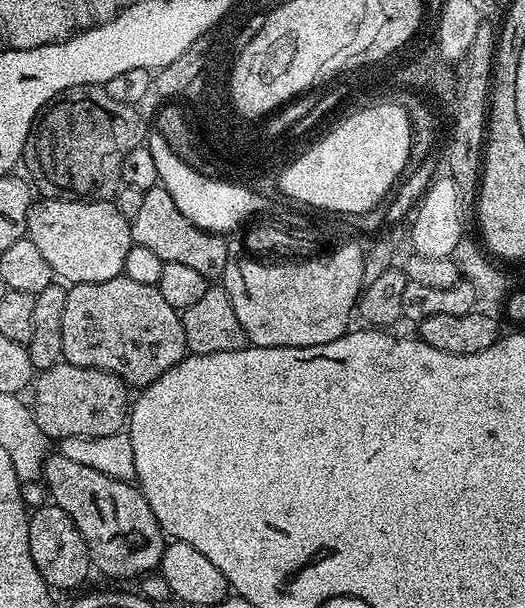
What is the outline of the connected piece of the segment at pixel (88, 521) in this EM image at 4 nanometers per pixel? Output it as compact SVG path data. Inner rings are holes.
M58 453L46 458L44 463L43 482L49 490L52 506L63 509L67 517L75 521L79 533L83 533L83 541L87 541L89 557L94 568L97 567L105 575L113 579L134 579L156 572L161 565L161 558L167 546L167 536L162 531L155 513L151 513L151 505L145 499L141 488L124 479L116 479L88 465L79 465L76 461L67 460Z

